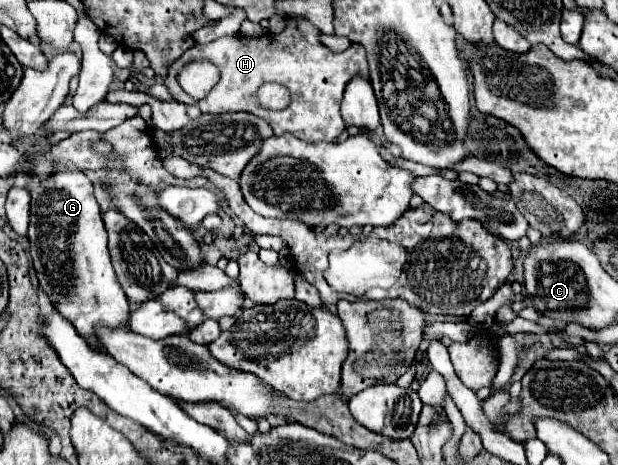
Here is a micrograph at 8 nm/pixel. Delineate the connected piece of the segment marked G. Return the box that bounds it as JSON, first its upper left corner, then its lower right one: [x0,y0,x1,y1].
[26,165,130,347]

